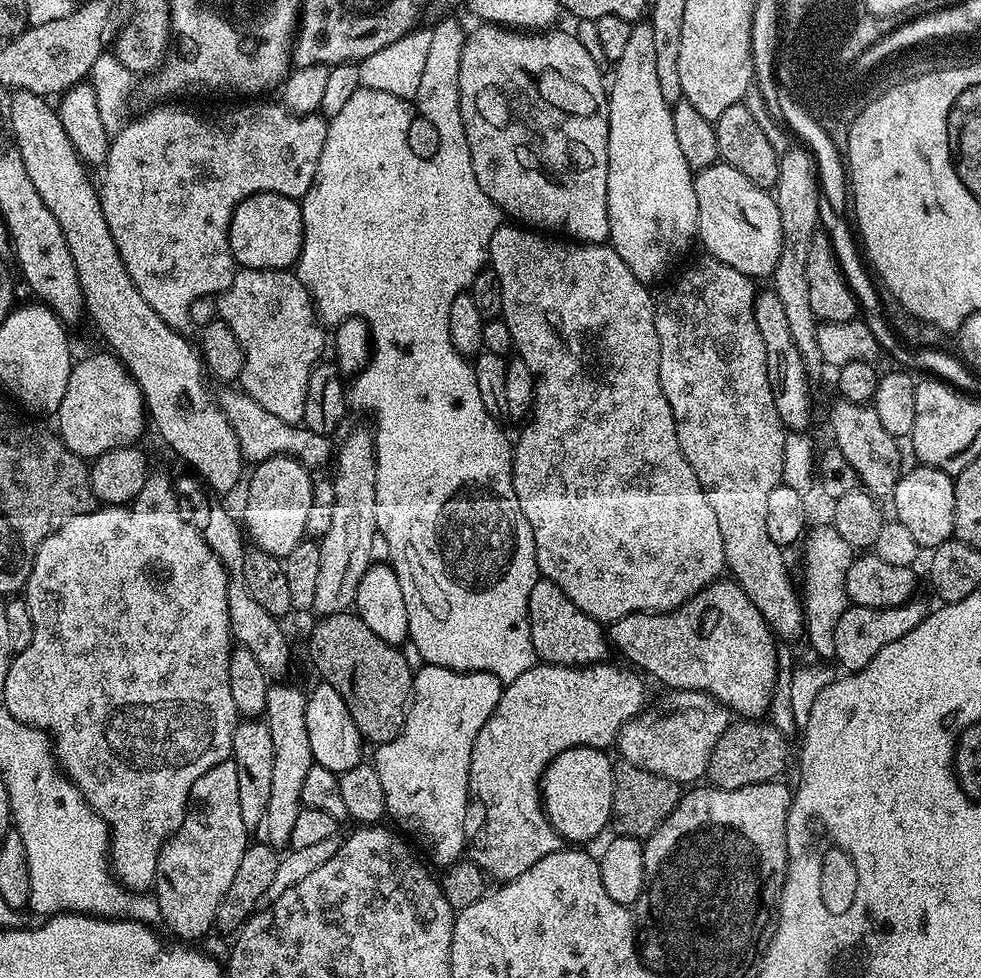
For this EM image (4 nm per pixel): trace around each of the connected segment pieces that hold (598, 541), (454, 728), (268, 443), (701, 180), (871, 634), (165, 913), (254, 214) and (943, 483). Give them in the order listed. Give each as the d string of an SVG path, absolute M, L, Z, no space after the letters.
M512 222L501 223L500 228L494 230L488 247L488 264L502 290L500 310L506 326L510 326L515 355L526 362L533 375L531 413L520 437L515 437L512 450L512 481L514 494L518 494L518 506L522 506L522 514L526 514L526 522L530 522L530 530L534 534L540 576L554 582L554 586L558 586L558 590L562 590L562 594L566 594L566 598L570 598L578 610L601 622L611 622L635 612L671 612L682 606L707 584L721 579L725 575L726 565L718 517L714 515L710 502L706 502L706 494L690 462L686 462L682 446L678 446L674 414L670 410L670 402L666 402L666 394L662 394L660 347L658 330L654 326L656 306L654 296L648 293L649 285L639 280L634 270L630 270L630 266L626 266L626 262L622 262L622 258L618 258L618 254L607 243L569 242Z
M489 672L432 675L436 676L417 675L413 679L412 699L408 701L408 713L402 730L390 742L375 749L374 766L382 782L382 791L386 794L387 815L393 816L405 828L403 831L424 847L425 857L428 855L439 866L447 866L457 863L465 855L470 840L464 830L464 824L468 821L470 754L474 750L478 730L486 726L498 706L502 682Z
M243 390L222 393L218 396L218 403L220 411L228 419L228 424L236 435L241 457L247 463L249 460L249 465L258 465L275 456L293 456L305 468L317 470L316 468L322 467L327 460L329 463L333 459L334 444L331 444L333 441L329 437L300 424L282 422L282 418L270 414L270 410L262 410L262 406L258 406L258 402L254 402L254 398L250 398Z
M723 162L695 173L694 194L698 198L698 240L704 243L703 251L747 276L771 277L774 266L778 266L778 254L782 254L782 218L778 218L775 195L750 182L742 170Z
M920 598L907 600L902 606L889 608L867 608L866 606L850 606L838 620L834 628L834 660L844 667L845 673L861 672L882 650L882 646L890 646L890 642L898 642L902 634L910 634L914 626L928 617L929 605L924 605Z
M229 758L206 770L206 774L194 782L188 795L188 810L182 818L182 826L178 826L176 833L160 851L154 895L160 907L163 927L168 927L176 935L173 937L184 942L196 942L196 939L199 941L213 931L218 906L222 898L226 898L226 890L230 890L230 882L234 882L234 874L242 863L242 854L249 846L248 836L250 829L242 822L242 810L238 807L238 770Z
M259 192L243 200L228 227L232 259L240 268L291 269L300 258L303 237L299 203L273 192Z
M915 466L901 475L896 489L892 492L890 503L895 519L910 530L914 542L922 550L931 550L942 546L942 542L953 539L954 526L954 486L955 479L949 473L927 466Z

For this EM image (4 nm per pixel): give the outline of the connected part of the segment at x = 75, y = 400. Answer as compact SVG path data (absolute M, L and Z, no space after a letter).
M104 352L73 363L66 394L62 394L62 406L54 414L61 442L81 458L95 458L115 448L133 447L144 432L144 424L146 428L140 387L115 355Z

